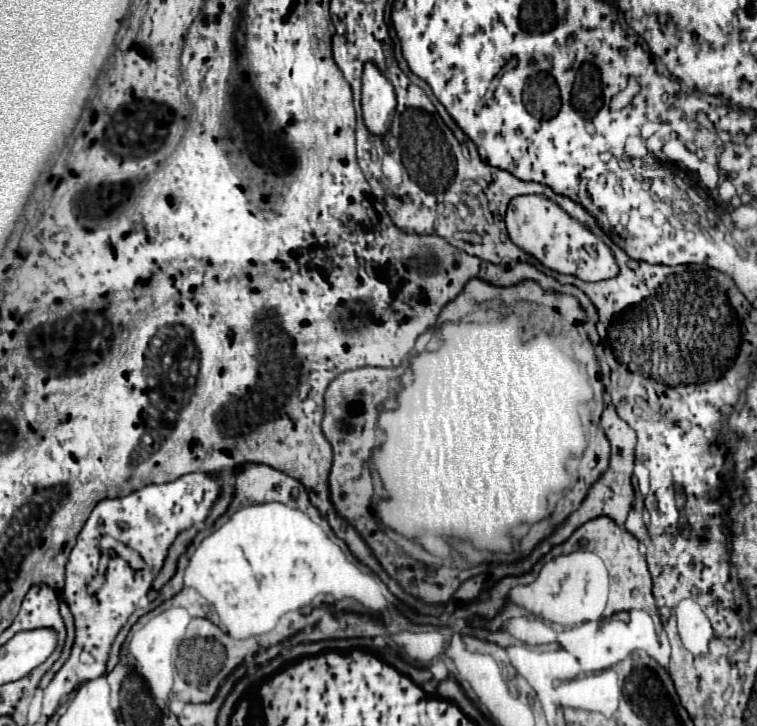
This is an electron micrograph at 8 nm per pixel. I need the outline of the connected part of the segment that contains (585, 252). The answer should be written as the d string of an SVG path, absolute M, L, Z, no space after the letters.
M543 195L515 197L509 203L505 223L511 241L515 241L517 247L523 249L527 255L539 259L539 263L547 269L565 275L575 275L583 281L611 279L619 271L611 249L599 237L595 237L585 225L571 219L567 213L563 213L555 203L551 203Z

